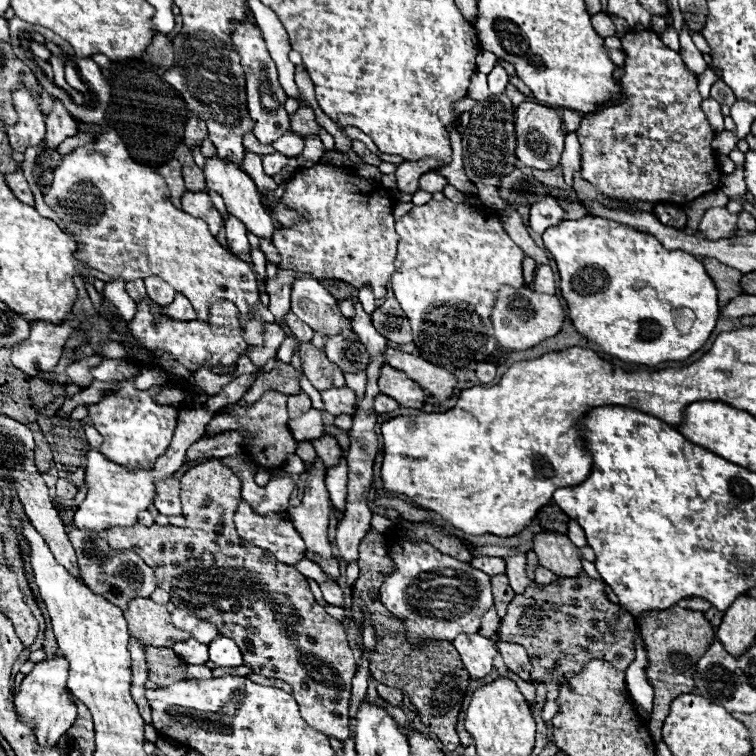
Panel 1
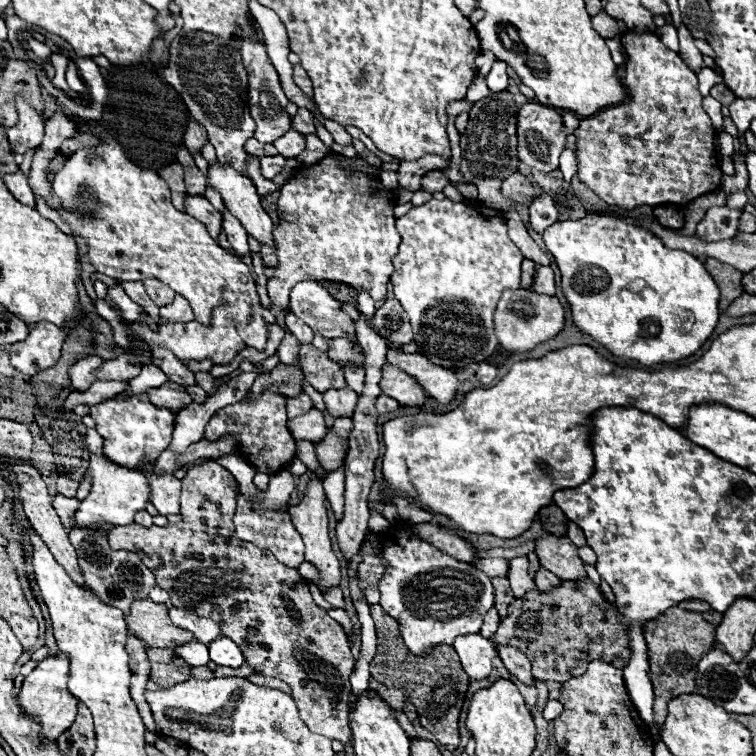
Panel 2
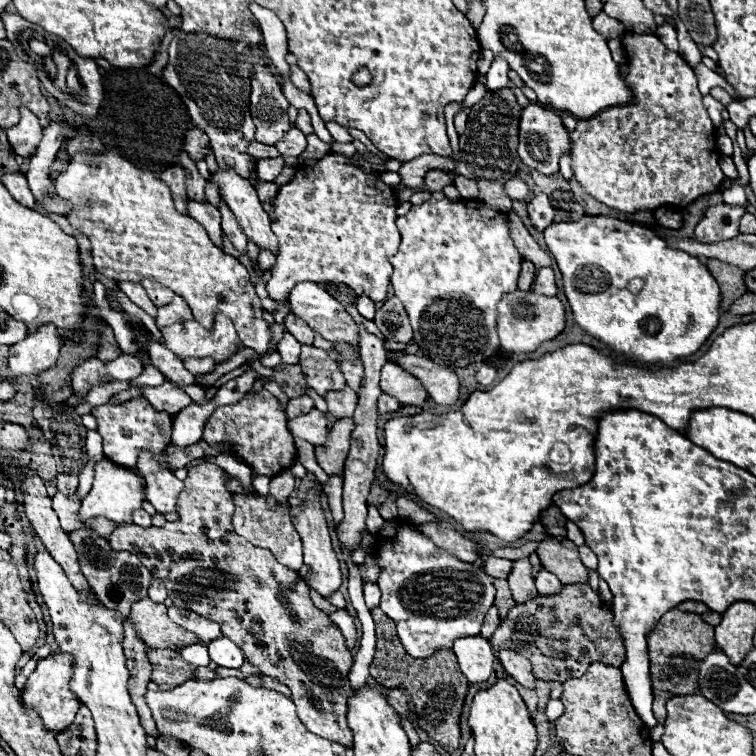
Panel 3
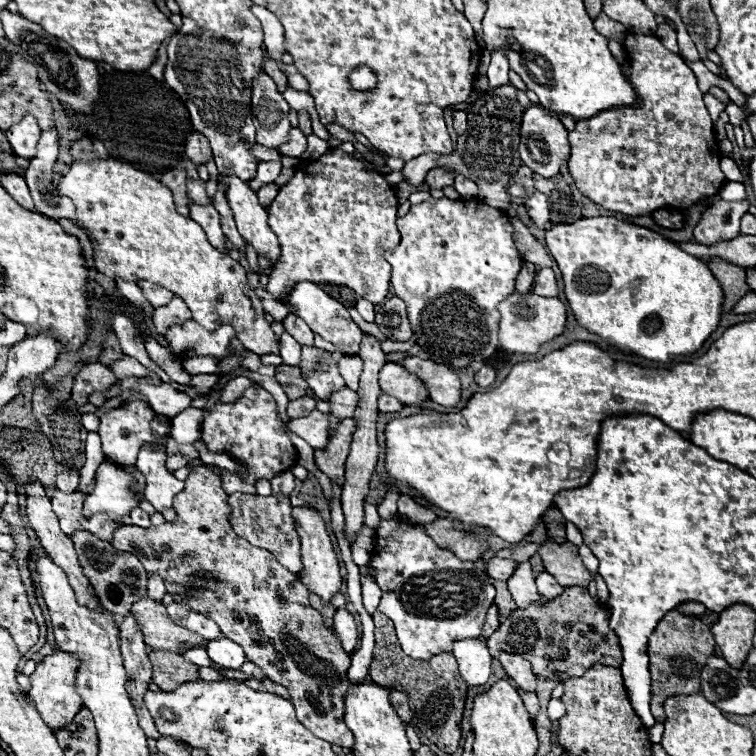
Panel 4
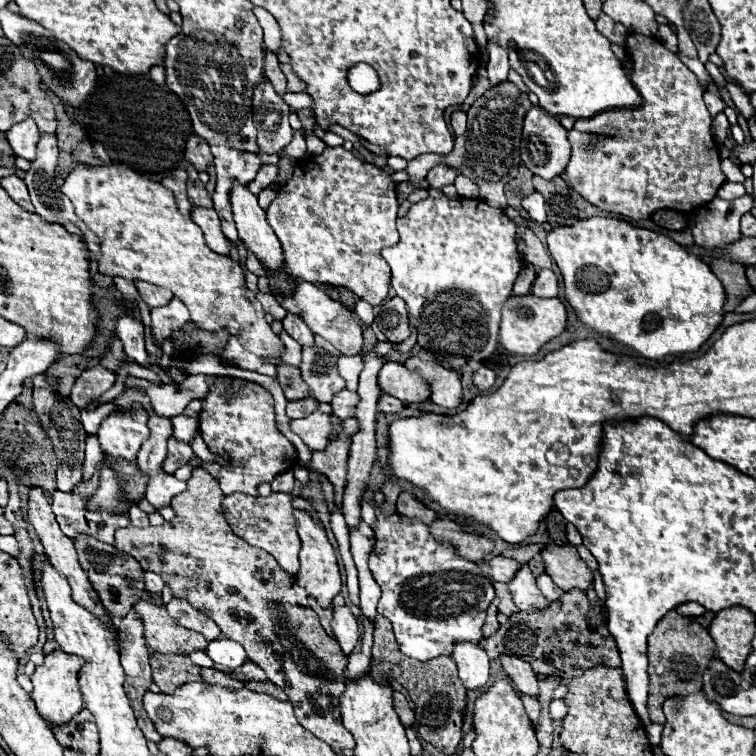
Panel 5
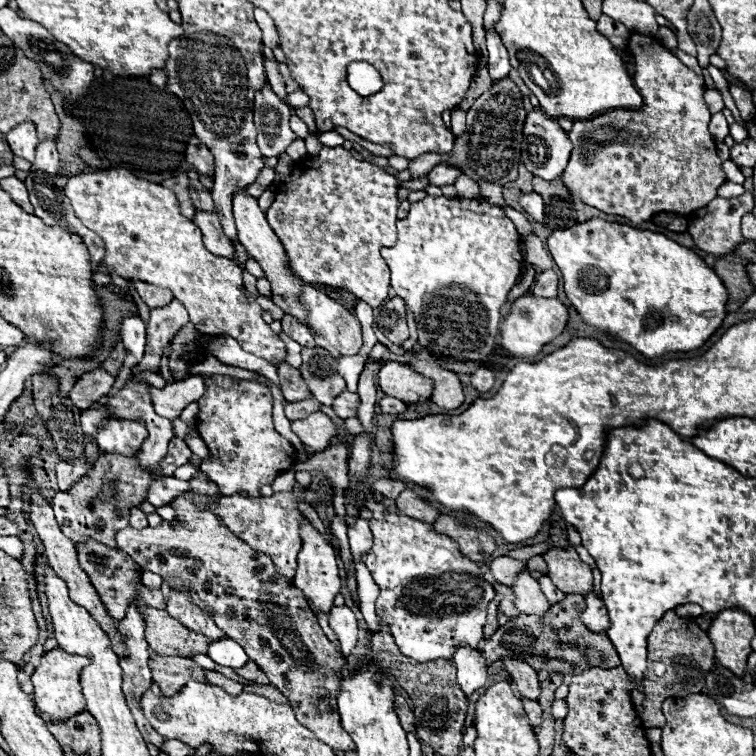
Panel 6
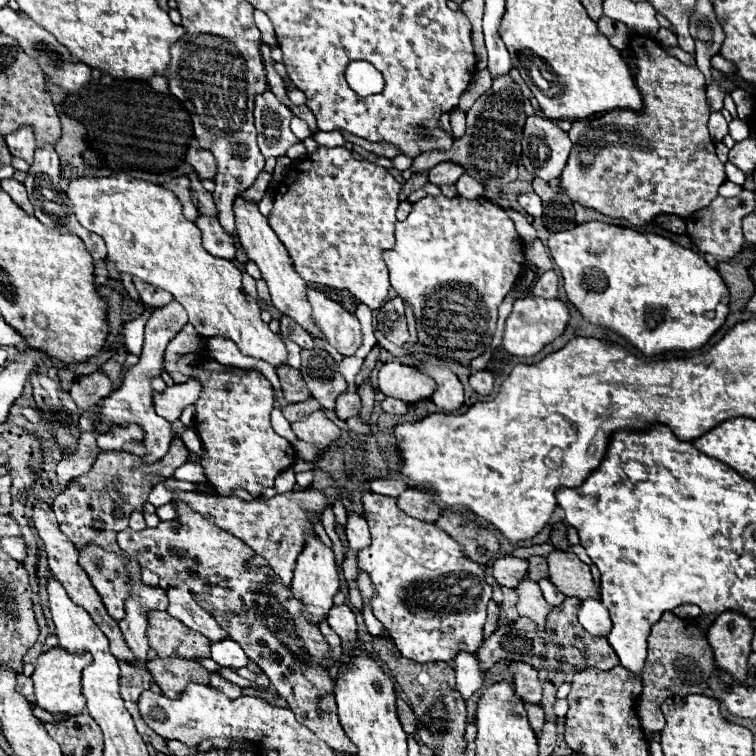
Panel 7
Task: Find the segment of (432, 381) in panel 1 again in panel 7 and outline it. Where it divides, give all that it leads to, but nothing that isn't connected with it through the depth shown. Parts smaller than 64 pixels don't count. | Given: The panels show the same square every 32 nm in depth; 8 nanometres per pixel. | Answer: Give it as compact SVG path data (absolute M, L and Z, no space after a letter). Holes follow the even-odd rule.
M418 362L416 364L418 370L426 372L428 376L432 376L438 384L434 396L430 396L430 400L444 408L444 410L458 410L462 408L464 404L464 390L462 390L462 384L458 380L458 376L448 370L448 368L440 368L440 366L432 366L432 364L424 364L424 362Z

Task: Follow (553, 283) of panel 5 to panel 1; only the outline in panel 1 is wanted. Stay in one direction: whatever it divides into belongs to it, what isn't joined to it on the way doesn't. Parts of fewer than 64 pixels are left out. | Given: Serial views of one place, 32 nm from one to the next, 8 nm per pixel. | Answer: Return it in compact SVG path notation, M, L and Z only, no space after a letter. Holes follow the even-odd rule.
M542 264L542 266L536 268L532 290L540 292L540 294L554 294L554 290L556 290L554 272L552 272L552 268L548 264Z

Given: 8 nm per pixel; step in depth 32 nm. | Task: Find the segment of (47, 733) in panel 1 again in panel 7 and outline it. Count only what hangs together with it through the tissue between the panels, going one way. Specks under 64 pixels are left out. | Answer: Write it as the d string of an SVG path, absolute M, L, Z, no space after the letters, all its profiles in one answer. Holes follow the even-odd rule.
M60 646L40 654L36 658L36 670L32 674L36 704L52 714L60 714L60 712L80 714L80 712L84 712L86 698L82 696L82 690L80 690L80 674L82 674L82 668L88 666L90 662L92 662L90 654L72 654Z

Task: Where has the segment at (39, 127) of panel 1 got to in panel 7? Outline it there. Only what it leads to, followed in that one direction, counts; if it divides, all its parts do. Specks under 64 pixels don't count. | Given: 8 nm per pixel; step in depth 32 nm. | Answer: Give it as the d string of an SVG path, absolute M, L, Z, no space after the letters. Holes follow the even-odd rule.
M20 128L18 132L8 134L6 136L6 144L8 144L10 154L14 158L22 158L26 162L32 162L36 144L34 144L34 132L30 128Z

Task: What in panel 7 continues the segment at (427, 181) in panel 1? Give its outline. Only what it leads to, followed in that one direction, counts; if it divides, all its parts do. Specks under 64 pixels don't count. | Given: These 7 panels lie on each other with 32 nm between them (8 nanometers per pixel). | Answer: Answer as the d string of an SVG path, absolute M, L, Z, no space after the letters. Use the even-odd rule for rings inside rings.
M440 162L438 166L434 166L428 174L430 182L436 184L436 186L442 186L442 184L454 184L454 180L458 180L458 176L464 174L464 168L456 162Z

